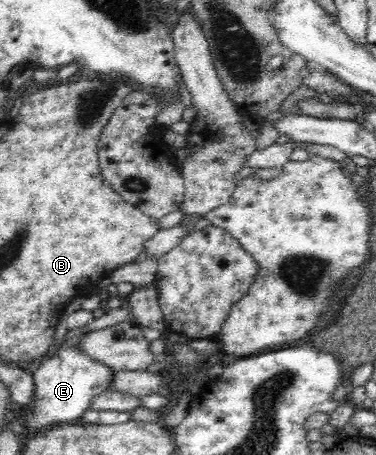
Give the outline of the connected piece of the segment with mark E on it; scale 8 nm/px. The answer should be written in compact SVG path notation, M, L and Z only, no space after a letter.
M60 348L44 358L33 376L33 398L24 414L22 428L40 433L60 425L76 424L77 419L90 409L91 401L111 384L113 372L91 360L77 348Z

